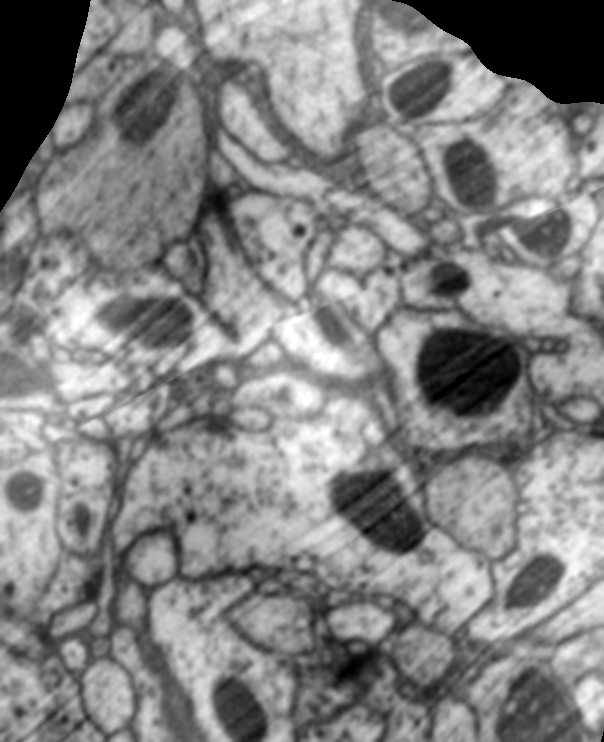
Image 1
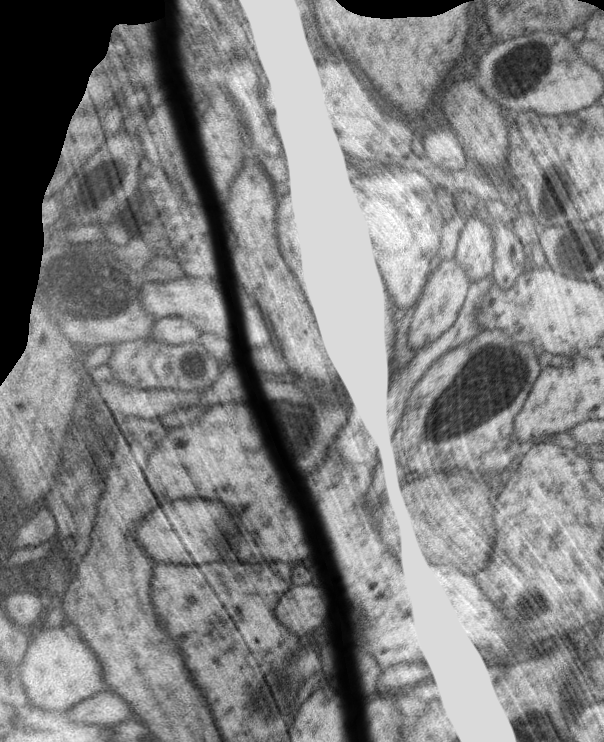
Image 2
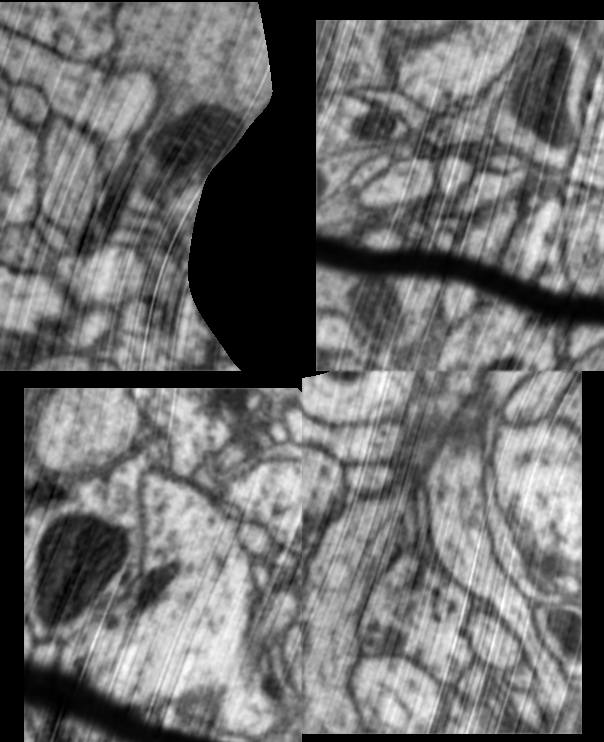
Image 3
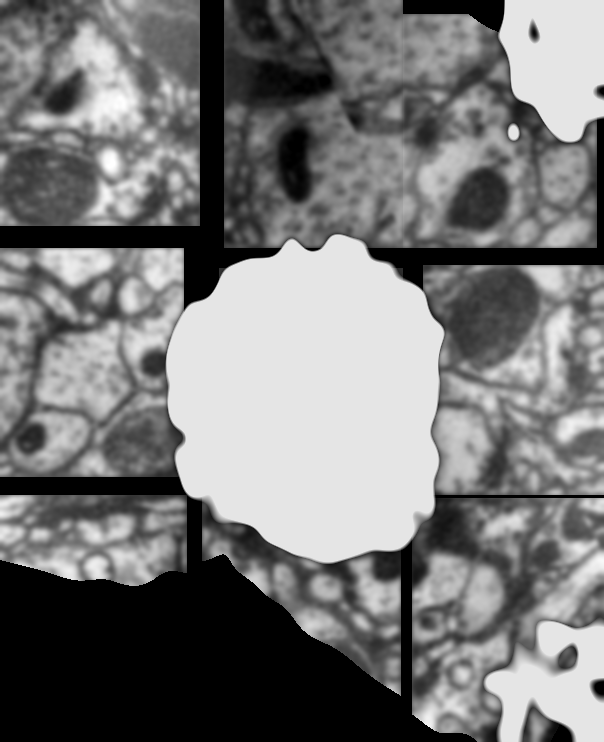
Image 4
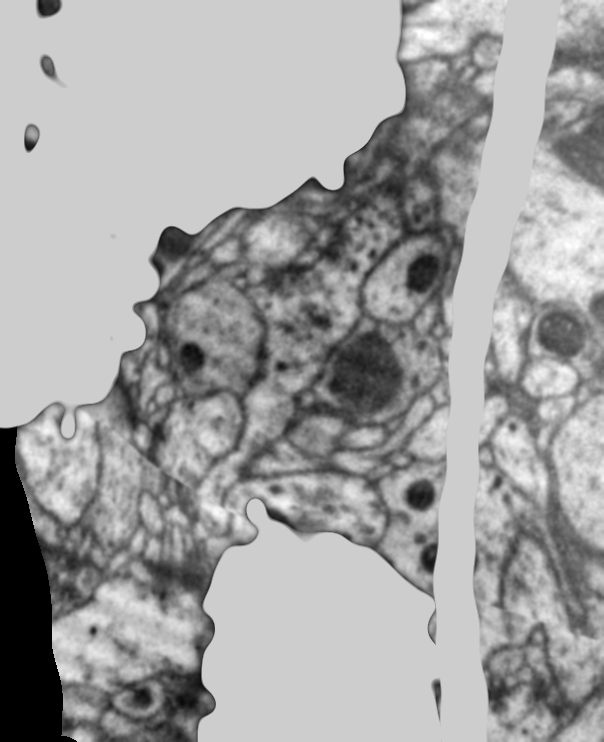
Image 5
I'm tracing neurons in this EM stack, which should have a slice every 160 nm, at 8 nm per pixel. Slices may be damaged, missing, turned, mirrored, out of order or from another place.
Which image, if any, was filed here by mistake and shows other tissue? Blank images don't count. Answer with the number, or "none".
4

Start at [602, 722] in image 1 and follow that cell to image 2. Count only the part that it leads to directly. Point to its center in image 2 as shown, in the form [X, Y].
[596, 724]

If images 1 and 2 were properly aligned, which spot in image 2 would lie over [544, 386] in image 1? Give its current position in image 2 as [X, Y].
[539, 399]

